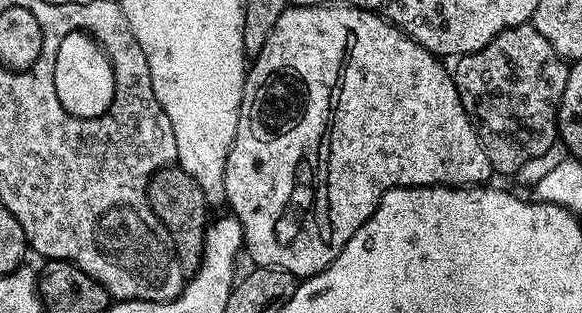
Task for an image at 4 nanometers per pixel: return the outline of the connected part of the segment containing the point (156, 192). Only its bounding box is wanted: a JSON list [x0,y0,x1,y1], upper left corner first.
[149,167,211,275]

